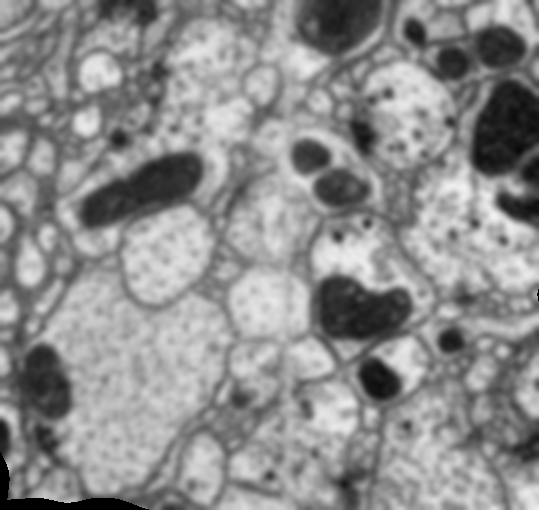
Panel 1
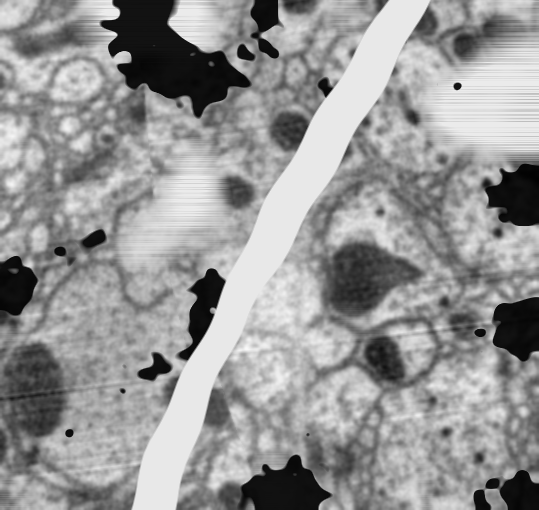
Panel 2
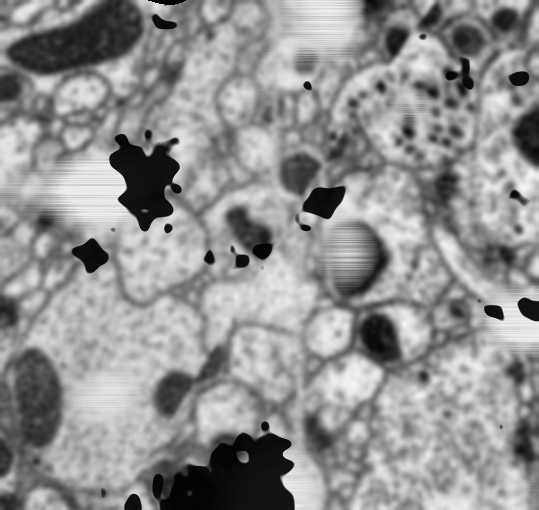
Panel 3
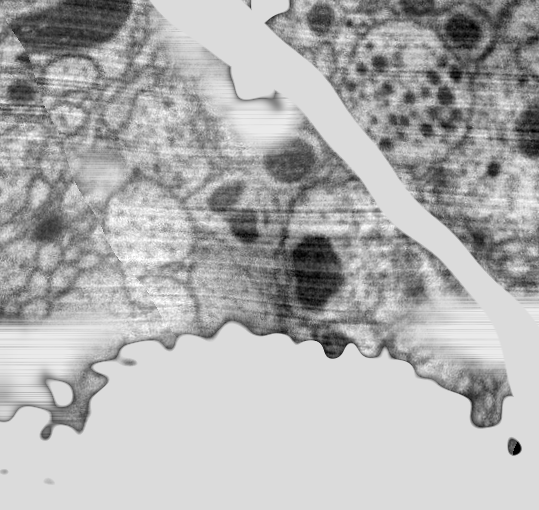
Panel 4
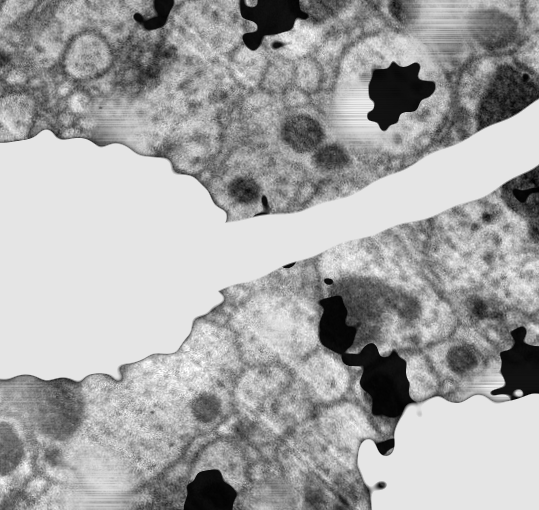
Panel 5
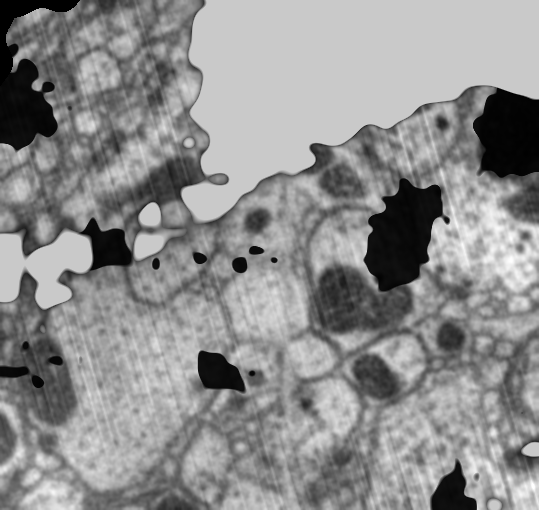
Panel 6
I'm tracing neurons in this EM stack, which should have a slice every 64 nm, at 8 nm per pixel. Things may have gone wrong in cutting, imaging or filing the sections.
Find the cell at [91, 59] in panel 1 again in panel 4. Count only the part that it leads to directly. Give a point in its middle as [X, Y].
[77, 73]

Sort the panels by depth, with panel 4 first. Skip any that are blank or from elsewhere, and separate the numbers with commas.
4, 3, 2, 5, 6, 1

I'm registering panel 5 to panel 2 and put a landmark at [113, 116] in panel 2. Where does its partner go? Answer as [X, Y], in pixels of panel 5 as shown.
[119, 90]

